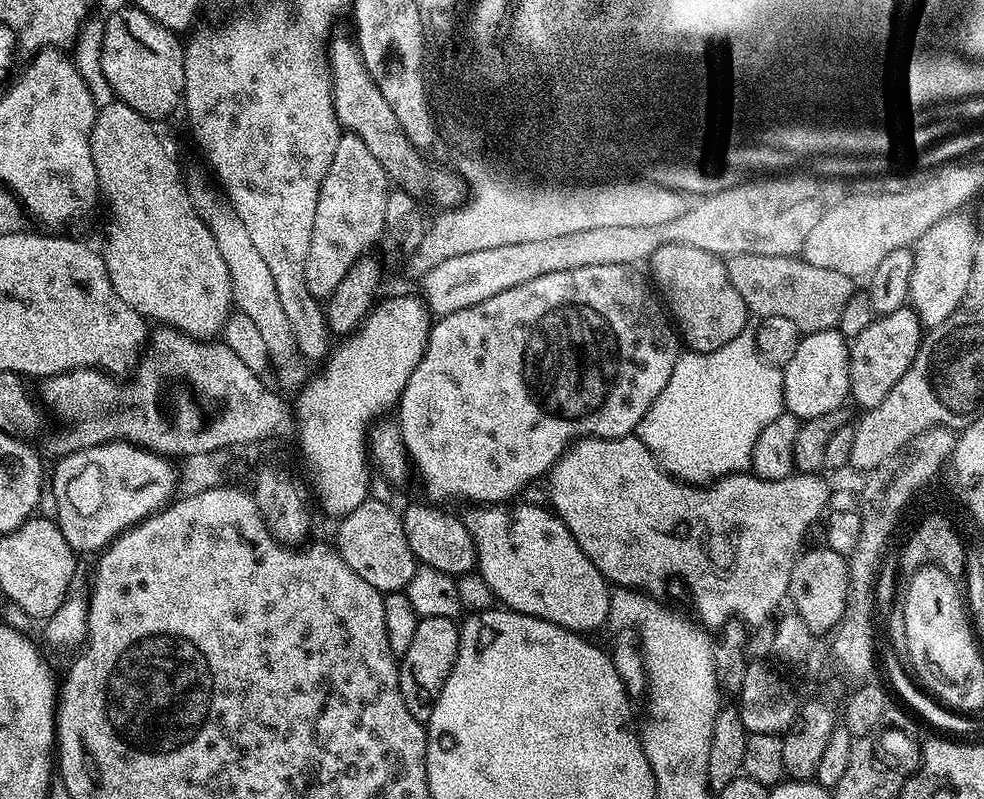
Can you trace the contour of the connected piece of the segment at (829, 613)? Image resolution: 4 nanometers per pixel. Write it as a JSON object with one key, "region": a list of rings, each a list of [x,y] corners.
{"region":[[[812,548],[797,556],[796,565],[790,574],[787,599],[792,600],[794,612],[799,615],[814,633],[831,633],[842,620],[847,608],[848,560],[833,548]]]}

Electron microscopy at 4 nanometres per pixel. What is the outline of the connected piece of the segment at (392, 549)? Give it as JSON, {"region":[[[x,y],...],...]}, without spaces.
{"region":[[[369,498],[358,506],[358,510],[350,510],[339,521],[336,528],[334,547],[340,557],[359,574],[365,582],[370,582],[379,592],[405,591],[418,567],[416,556],[410,550],[410,542],[406,542],[404,522],[399,511],[395,512],[388,504]]]}

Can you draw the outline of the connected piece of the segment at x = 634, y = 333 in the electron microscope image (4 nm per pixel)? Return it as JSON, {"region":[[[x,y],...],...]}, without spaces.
{"region":[[[627,264],[582,266],[578,270],[542,274],[542,278],[534,278],[530,282],[510,286],[510,290],[502,290],[502,294],[494,294],[494,298],[478,302],[478,306],[466,306],[466,310],[454,310],[439,317],[428,329],[428,345],[414,374],[410,374],[410,382],[400,395],[398,405],[400,433],[404,435],[404,444],[408,447],[408,455],[415,471],[417,468],[424,475],[425,482],[444,496],[461,496],[462,499],[472,500],[468,502],[475,502],[480,506],[498,504],[516,498],[511,496],[518,495],[531,480],[551,473],[570,442],[577,438],[618,438],[633,435],[646,410],[650,410],[654,398],[658,398],[658,394],[666,390],[666,382],[670,382],[670,374],[674,374],[674,362],[682,355],[677,329],[670,323],[649,281],[645,280]]]}

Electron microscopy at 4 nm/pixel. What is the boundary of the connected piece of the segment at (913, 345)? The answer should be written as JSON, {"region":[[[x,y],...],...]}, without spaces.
{"region":[[[903,306],[893,312],[877,315],[872,325],[858,334],[850,344],[848,378],[850,396],[861,404],[861,409],[876,408],[894,390],[894,386],[906,374],[920,348],[922,325],[911,307]]]}

